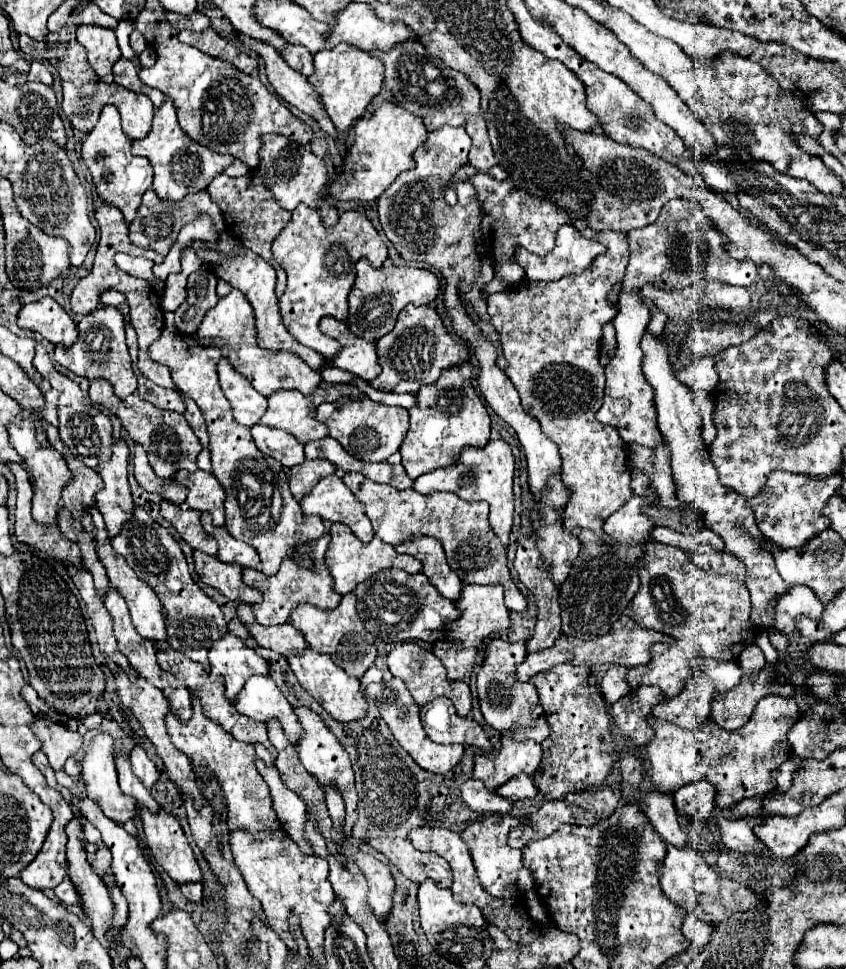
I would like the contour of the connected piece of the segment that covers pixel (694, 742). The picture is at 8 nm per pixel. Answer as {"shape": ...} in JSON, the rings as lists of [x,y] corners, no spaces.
{"shape":[[[764,696],[756,708],[754,716],[736,732],[726,732],[708,724],[700,730],[684,730],[672,722],[648,716],[654,728],[654,738],[646,746],[646,768],[658,792],[670,794],[680,786],[694,780],[708,780],[716,788],[716,804],[720,808],[730,808],[736,802],[752,796],[766,794],[776,788],[770,778],[772,770],[784,764],[792,756],[792,746],[788,746],[786,732],[800,718],[800,708],[794,698]]]}

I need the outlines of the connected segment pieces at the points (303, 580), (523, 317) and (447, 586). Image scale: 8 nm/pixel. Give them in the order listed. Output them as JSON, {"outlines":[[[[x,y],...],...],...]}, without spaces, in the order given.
{"outlines":[[[[324,534],[320,540],[316,540],[316,544],[312,542],[308,546],[308,548],[312,548],[312,550],[308,550],[308,554],[314,558],[314,564],[316,564],[314,570],[306,570],[306,568],[302,568],[300,564],[296,564],[292,560],[284,560],[280,572],[276,576],[272,576],[272,578],[266,578],[258,570],[244,568],[244,578],[242,578],[244,584],[262,592],[262,602],[254,606],[256,622],[260,622],[262,626],[284,624],[284,622],[288,622],[290,612],[300,604],[312,604],[312,606],[316,606],[320,610],[332,610],[332,608],[336,608],[340,604],[342,596],[334,592],[332,576],[330,576],[328,568],[324,566],[324,552],[328,550],[328,542],[330,542],[330,538],[328,538],[328,534]]],[[[588,230],[588,232],[582,232],[582,234],[588,236],[588,238],[598,240],[600,244],[606,244],[606,248],[608,248],[604,254],[600,254],[600,258],[596,258],[596,262],[592,262],[592,266],[588,266],[588,270],[584,270],[582,274],[564,276],[564,278],[560,278],[560,280],[556,280],[556,282],[524,282],[520,288],[506,290],[506,292],[498,292],[498,294],[490,294],[490,296],[488,296],[488,314],[492,316],[492,324],[496,326],[496,330],[498,330],[498,334],[500,334],[500,346],[502,346],[504,358],[506,358],[506,362],[508,362],[506,374],[508,374],[508,378],[512,380],[514,388],[520,392],[524,410],[528,410],[528,414],[532,414],[532,416],[540,422],[542,432],[544,432],[544,434],[558,446],[558,450],[560,450],[560,458],[562,458],[562,482],[572,490],[572,498],[570,498],[568,510],[566,510],[568,516],[564,518],[564,530],[570,532],[570,530],[574,530],[576,526],[588,528],[588,530],[592,530],[598,538],[602,538],[602,540],[606,540],[606,542],[610,544],[608,534],[602,530],[604,520],[606,520],[610,514],[614,514],[616,510],[620,510],[620,508],[624,506],[624,502],[628,502],[628,498],[632,496],[632,490],[630,490],[630,472],[628,472],[628,466],[626,466],[626,462],[624,462],[624,450],[626,450],[626,448],[624,448],[624,442],[622,442],[620,434],[618,434],[612,426],[600,424],[600,422],[596,420],[596,416],[594,416],[596,410],[602,406],[602,396],[604,396],[604,368],[600,366],[600,360],[598,360],[598,342],[600,342],[600,338],[602,338],[602,326],[604,326],[606,322],[610,322],[610,320],[618,314],[616,306],[608,302],[608,290],[610,290],[614,284],[622,282],[622,278],[624,278],[624,272],[626,272],[626,266],[628,266],[628,238],[626,238],[624,232],[612,232],[612,230],[602,230],[602,232]]],[[[416,538],[416,540],[410,540],[406,544],[400,544],[396,546],[396,552],[400,554],[410,554],[414,558],[418,558],[422,562],[422,572],[424,576],[428,578],[428,582],[448,600],[456,602],[460,598],[460,592],[462,592],[462,582],[460,578],[450,570],[448,562],[446,562],[446,556],[444,556],[444,550],[442,550],[442,544],[436,540],[436,538]]]]}

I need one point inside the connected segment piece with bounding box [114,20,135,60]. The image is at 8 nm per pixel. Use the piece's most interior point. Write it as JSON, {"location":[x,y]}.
{"location":[124,27]}

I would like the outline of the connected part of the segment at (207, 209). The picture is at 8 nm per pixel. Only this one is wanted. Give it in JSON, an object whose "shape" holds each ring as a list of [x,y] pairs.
{"shape":[[[148,190],[142,198],[142,204],[140,204],[140,210],[136,212],[136,218],[134,222],[130,224],[130,242],[134,246],[140,246],[140,248],[150,248],[150,250],[156,250],[158,254],[166,256],[172,242],[176,242],[176,234],[182,226],[186,226],[188,222],[196,220],[198,214],[210,214],[214,224],[216,224],[216,230],[224,230],[224,216],[220,212],[220,208],[216,206],[216,202],[210,198],[210,194],[206,190],[202,192],[196,192],[196,194],[188,194],[184,200],[180,202],[170,202],[170,200],[160,200],[156,196],[154,190]]]}

